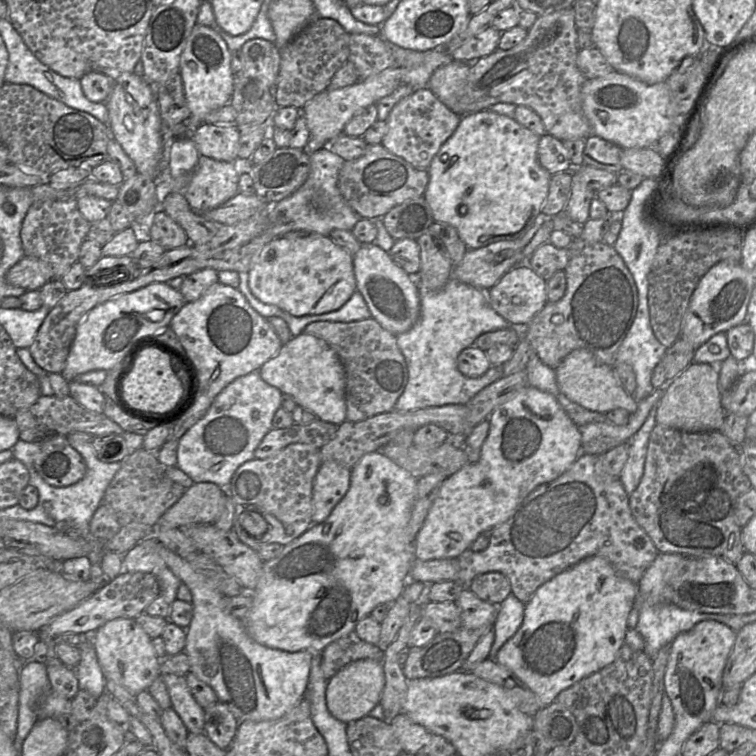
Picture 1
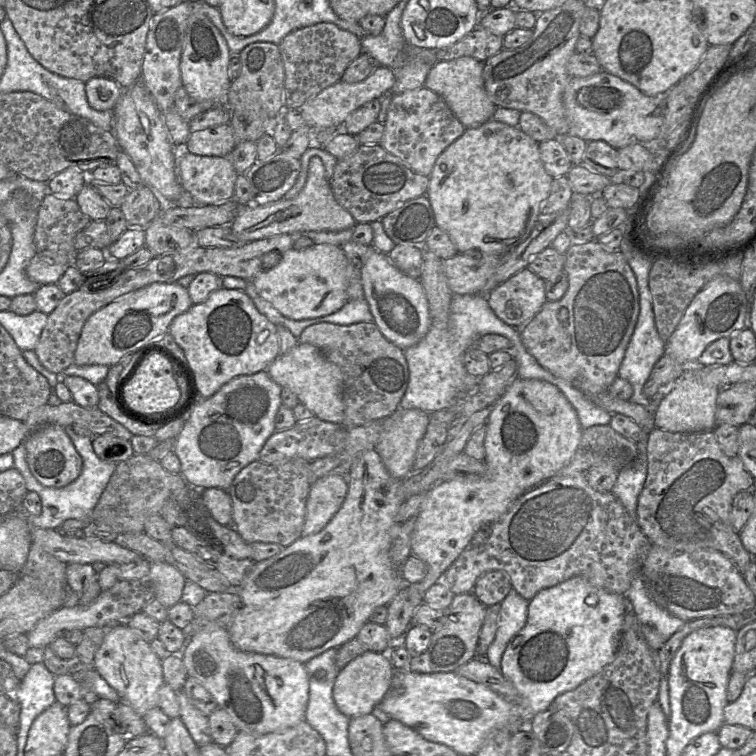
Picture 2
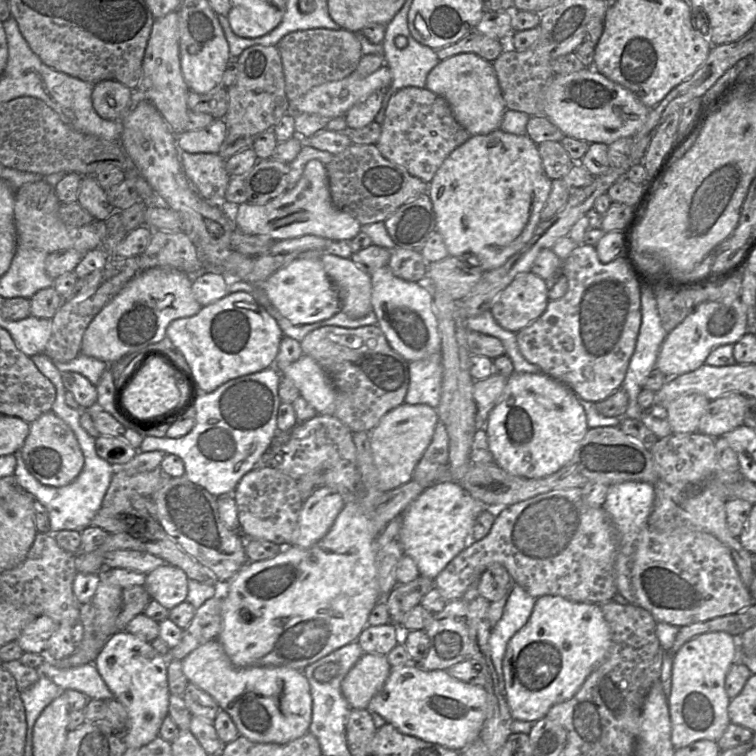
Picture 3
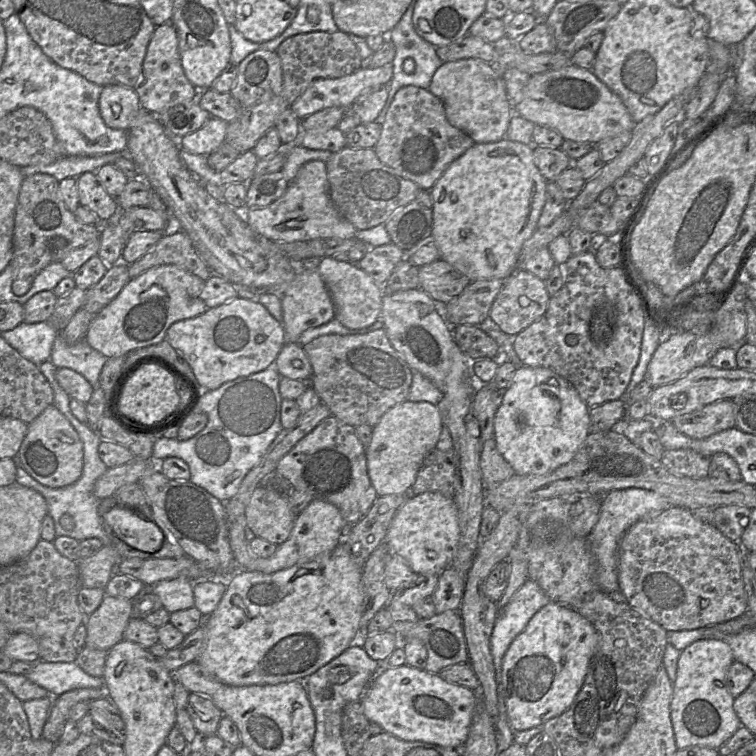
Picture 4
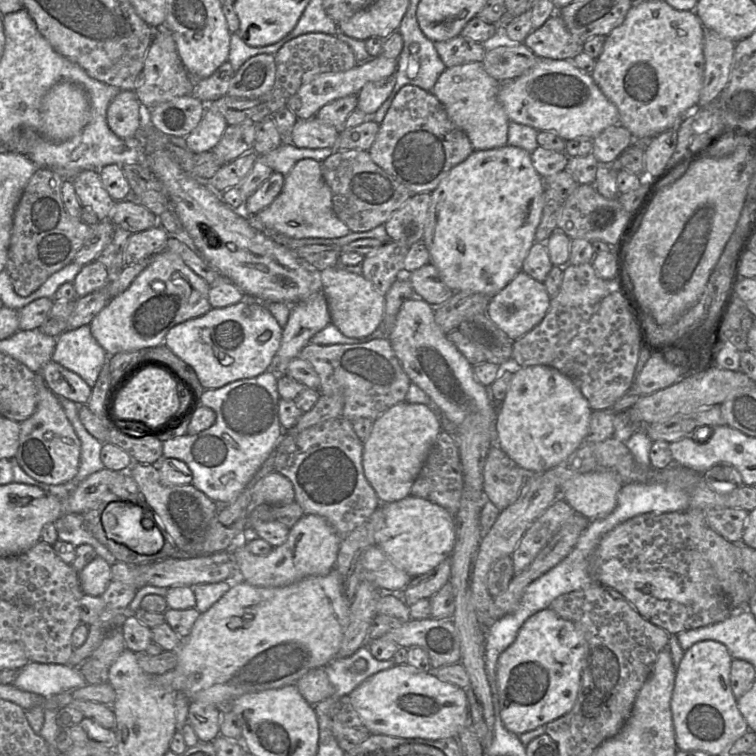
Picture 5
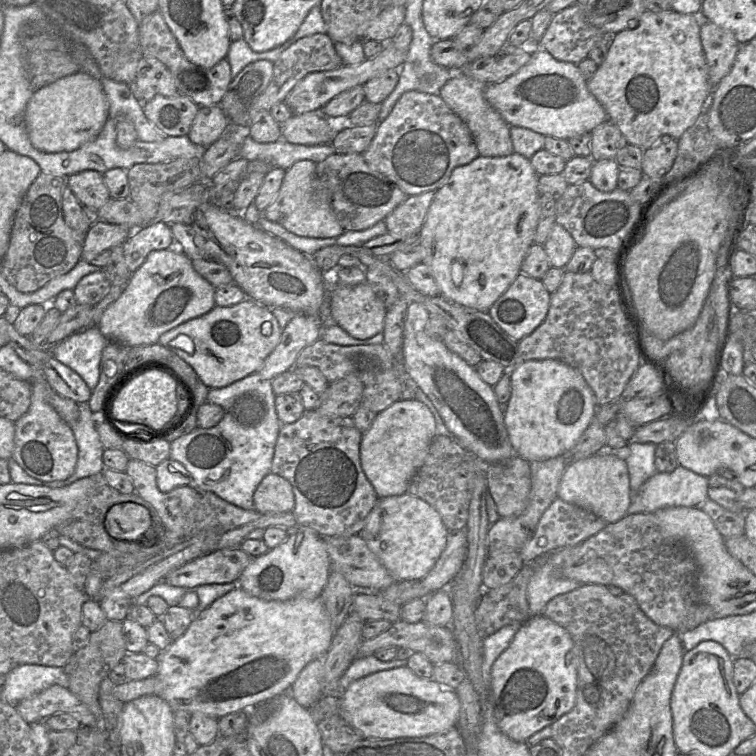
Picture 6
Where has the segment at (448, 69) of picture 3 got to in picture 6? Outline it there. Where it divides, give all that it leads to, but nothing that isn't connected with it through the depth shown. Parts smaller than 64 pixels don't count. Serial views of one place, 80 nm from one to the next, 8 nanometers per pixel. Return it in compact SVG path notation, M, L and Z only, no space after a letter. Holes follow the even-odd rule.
M458 75L448 80L441 88L439 96L448 107L456 113L468 126L475 141L478 153L484 157L503 157L514 153L510 138L510 125L500 113L485 99L486 84L464 75Z

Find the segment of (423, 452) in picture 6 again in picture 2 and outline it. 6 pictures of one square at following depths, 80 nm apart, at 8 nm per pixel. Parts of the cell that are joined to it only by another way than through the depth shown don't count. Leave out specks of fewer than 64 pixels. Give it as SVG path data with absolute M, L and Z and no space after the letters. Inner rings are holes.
M401 408L384 419L374 449L394 479L404 480L413 472L417 448L430 419L428 412Z

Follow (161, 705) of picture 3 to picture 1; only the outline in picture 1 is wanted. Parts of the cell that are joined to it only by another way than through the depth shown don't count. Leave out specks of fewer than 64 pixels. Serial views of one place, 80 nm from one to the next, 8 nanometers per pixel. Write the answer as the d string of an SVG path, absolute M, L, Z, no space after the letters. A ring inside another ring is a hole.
M117 618L106 622L93 633L93 647L105 679L126 688L133 695L148 690L161 674L160 659L152 645L152 639L132 618Z

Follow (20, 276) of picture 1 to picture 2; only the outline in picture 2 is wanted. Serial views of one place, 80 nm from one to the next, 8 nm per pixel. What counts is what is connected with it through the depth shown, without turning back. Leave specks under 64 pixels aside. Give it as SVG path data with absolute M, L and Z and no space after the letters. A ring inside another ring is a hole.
M40 251L30 260L26 267L27 277L40 285L56 284L66 269L74 265L63 253Z

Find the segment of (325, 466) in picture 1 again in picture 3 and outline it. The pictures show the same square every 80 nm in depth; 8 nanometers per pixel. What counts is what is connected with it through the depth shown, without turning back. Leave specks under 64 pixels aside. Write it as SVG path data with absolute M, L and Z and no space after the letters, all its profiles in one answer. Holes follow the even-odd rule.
M319 486L303 503L298 520L298 536L293 545L310 548L331 529L344 507L343 497L327 486Z

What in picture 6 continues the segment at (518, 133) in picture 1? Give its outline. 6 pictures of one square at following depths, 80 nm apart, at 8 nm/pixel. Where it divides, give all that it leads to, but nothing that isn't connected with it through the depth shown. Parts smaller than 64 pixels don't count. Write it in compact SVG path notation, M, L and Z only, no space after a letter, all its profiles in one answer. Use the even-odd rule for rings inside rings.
M516 152L503 157L478 156L469 164L456 167L448 180L435 191L420 230L420 244L424 249L422 263L431 269L441 296L488 312L513 283L534 243L539 220L538 178L530 159Z

